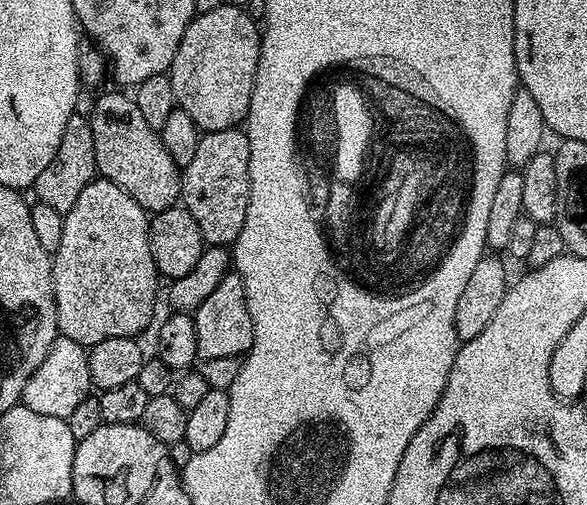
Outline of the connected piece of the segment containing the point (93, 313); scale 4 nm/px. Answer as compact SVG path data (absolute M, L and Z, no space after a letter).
M103 178L94 179L88 183L86 190L82 190L82 194L78 194L78 202L74 202L74 206L70 206L70 210L64 213L62 242L58 242L58 250L52 256L52 285L54 286L54 298L56 299L56 326L59 335L73 339L74 342L85 346L91 346L108 338L126 338L127 336L136 338L140 336L139 332L151 322L152 311L156 308L158 273L154 262L154 254L150 250L149 223L150 216L149 213L144 211L144 207L138 202L134 202L134 198L130 194L126 194L126 190L119 188L114 182Z

